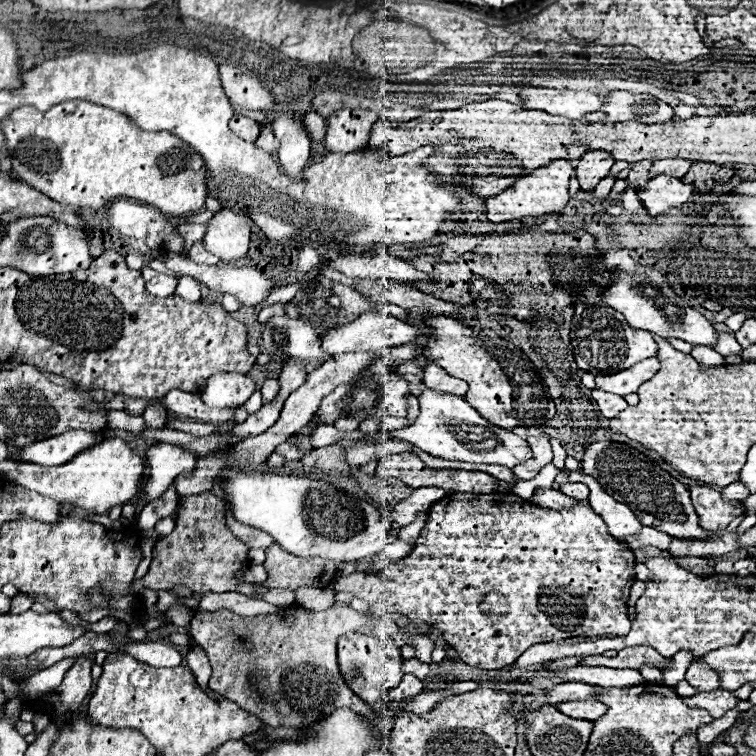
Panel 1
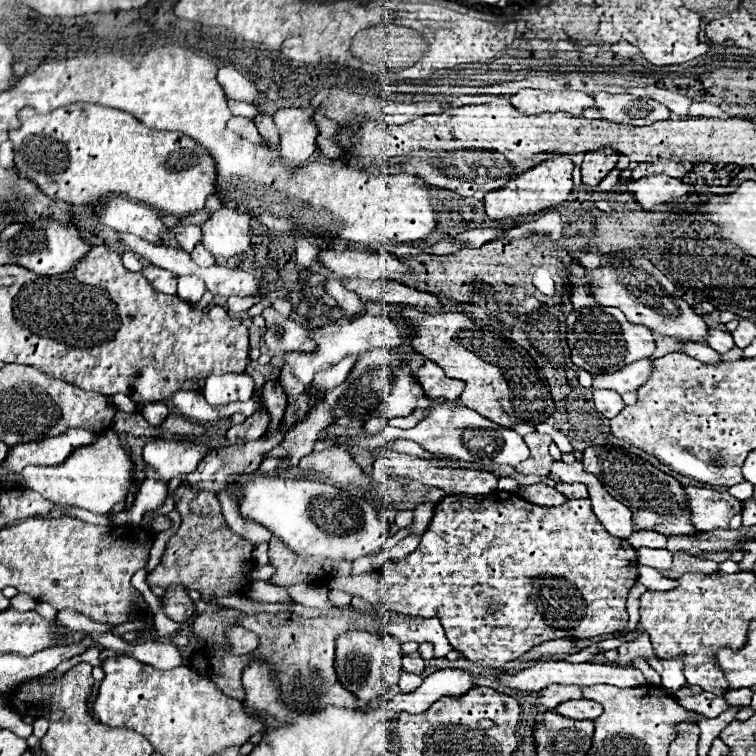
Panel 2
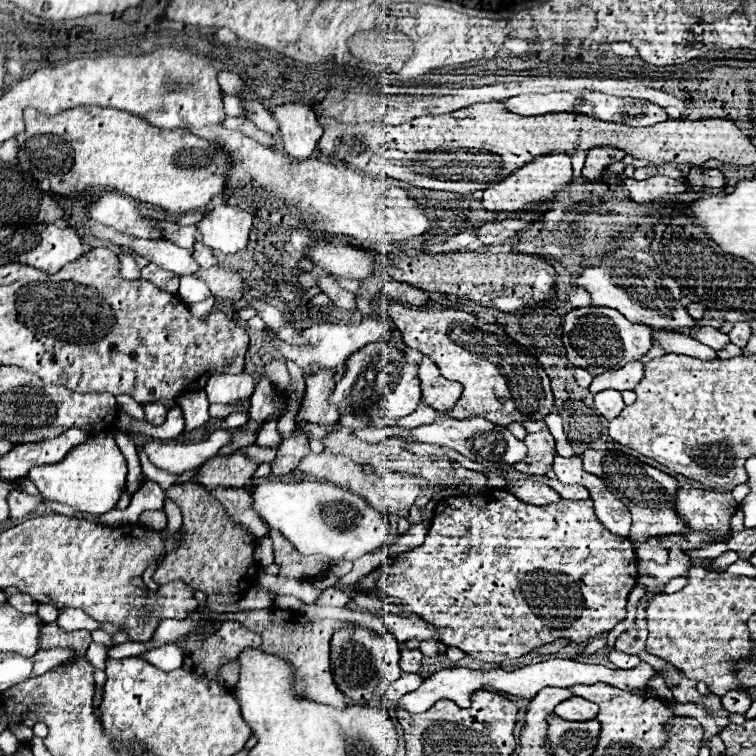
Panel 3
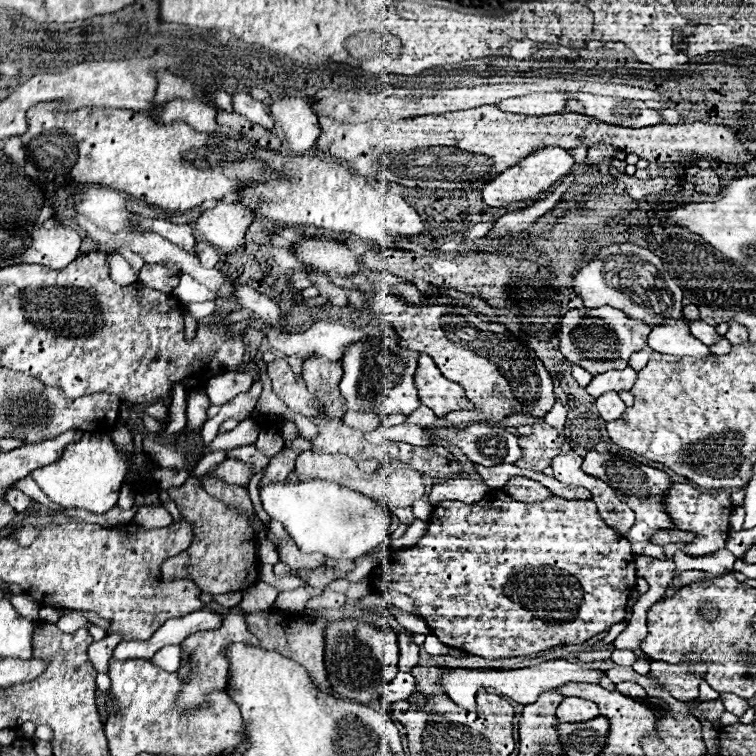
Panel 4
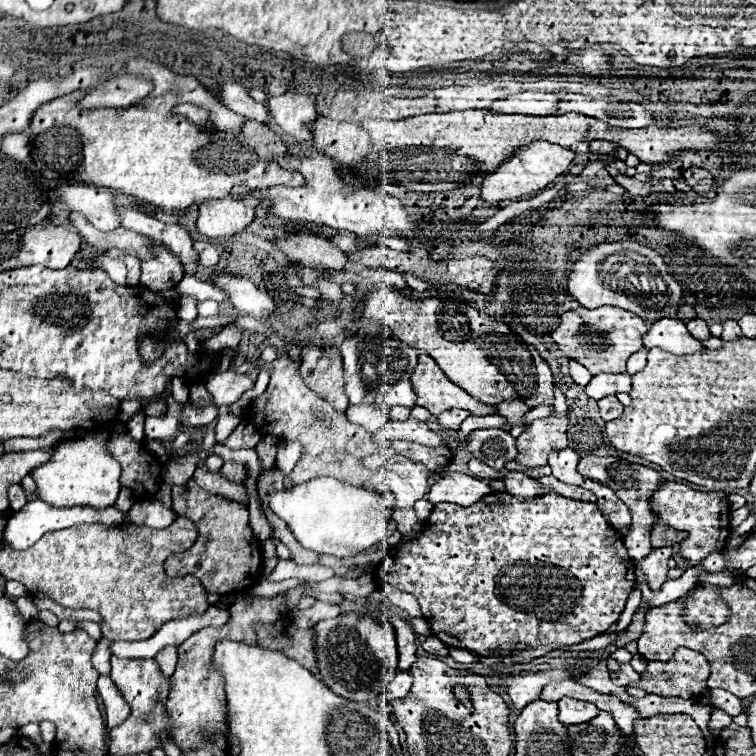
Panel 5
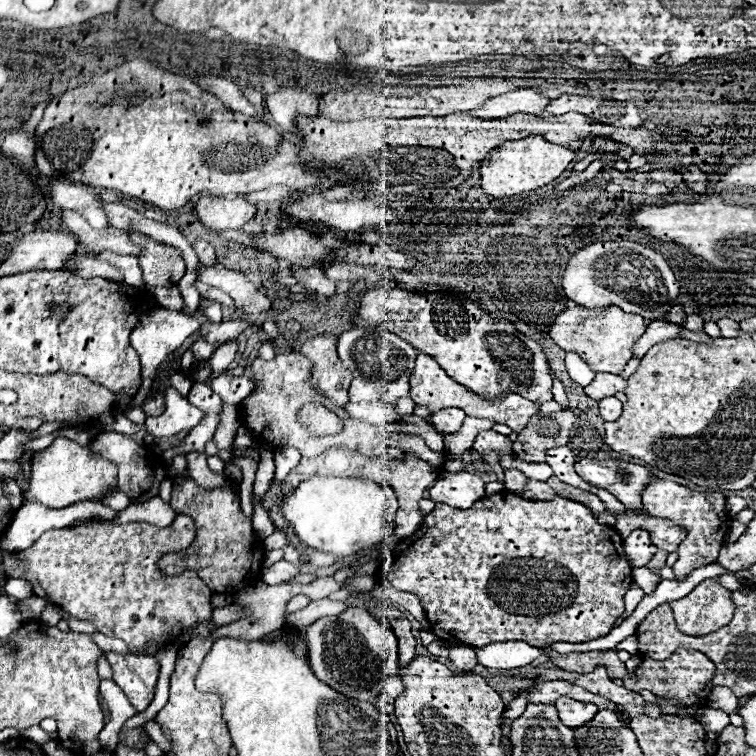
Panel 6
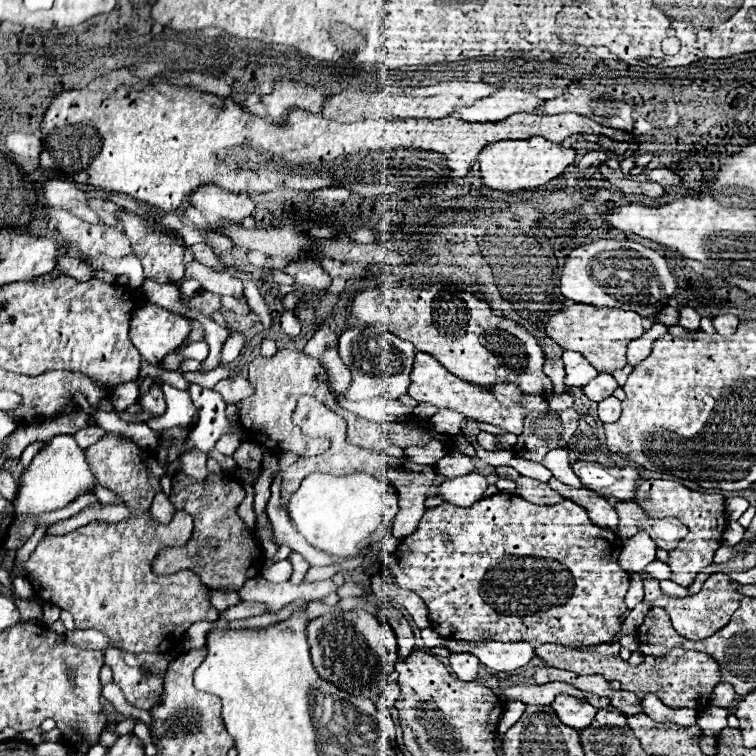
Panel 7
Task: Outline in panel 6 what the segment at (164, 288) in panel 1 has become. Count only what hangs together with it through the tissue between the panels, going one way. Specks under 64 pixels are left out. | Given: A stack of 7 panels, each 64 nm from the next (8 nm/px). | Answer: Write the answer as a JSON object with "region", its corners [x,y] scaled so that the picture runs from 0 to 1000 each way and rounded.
{"region":[[[172,304],[172,315],[183,328],[188,328],[188,339],[183,339],[183,344],[196,378],[230,378],[238,373],[246,360],[238,331],[206,320],[183,304]]]}

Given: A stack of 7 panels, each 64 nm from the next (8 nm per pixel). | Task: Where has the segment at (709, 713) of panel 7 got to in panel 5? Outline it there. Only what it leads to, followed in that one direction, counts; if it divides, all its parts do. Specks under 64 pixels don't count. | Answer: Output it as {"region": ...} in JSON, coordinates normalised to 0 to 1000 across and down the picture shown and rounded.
{"region":[[[944,939],[944,942],[939,944],[937,966],[939,966],[939,971],[942,971],[942,974],[950,974],[950,971],[952,971],[952,966],[955,966],[955,963],[960,963],[966,955],[968,955],[968,947],[963,947],[963,944],[960,944],[960,942],[955,942],[955,939]]]}

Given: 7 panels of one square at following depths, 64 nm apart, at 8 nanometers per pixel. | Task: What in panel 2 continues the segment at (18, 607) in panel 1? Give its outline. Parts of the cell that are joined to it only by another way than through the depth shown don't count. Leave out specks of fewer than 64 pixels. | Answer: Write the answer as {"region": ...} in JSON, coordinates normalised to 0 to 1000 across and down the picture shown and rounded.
{"region":[[[24,786],[24,788],[13,791],[13,802],[16,802],[19,807],[26,807],[26,810],[37,810],[37,807],[45,807],[42,796],[45,796],[45,794],[37,794],[32,786]]]}

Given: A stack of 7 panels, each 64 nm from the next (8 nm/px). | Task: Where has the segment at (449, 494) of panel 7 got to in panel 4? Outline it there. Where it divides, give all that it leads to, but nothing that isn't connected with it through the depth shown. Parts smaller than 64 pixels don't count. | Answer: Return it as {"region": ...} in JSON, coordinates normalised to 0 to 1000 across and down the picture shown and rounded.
{"region":[[[598,632],[593,638],[579,638],[569,648],[569,667],[577,669],[587,661],[606,661],[614,667],[627,667],[643,656],[648,646],[640,640],[640,635],[622,635],[622,632]]]}

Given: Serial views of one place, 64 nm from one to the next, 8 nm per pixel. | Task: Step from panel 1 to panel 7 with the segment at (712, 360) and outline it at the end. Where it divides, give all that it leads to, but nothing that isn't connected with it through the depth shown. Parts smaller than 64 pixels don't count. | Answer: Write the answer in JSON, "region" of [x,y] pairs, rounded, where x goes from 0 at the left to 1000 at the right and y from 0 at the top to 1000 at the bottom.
{"region":[[[865,429],[860,437],[854,437],[849,442],[849,447],[836,450],[831,455],[831,481],[844,484],[849,476],[854,476],[854,471],[860,471],[860,460],[865,458],[865,452],[878,444],[884,439],[884,434],[878,429]]]}

